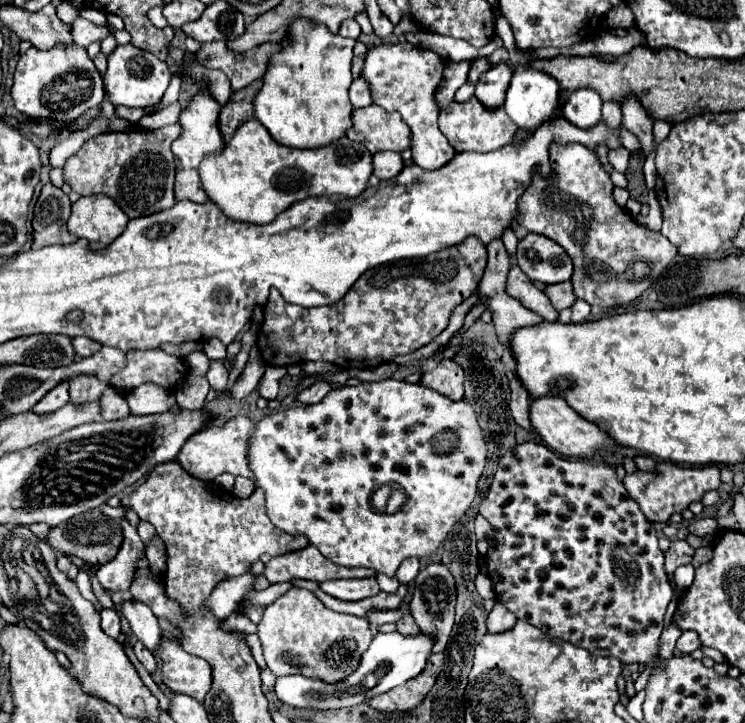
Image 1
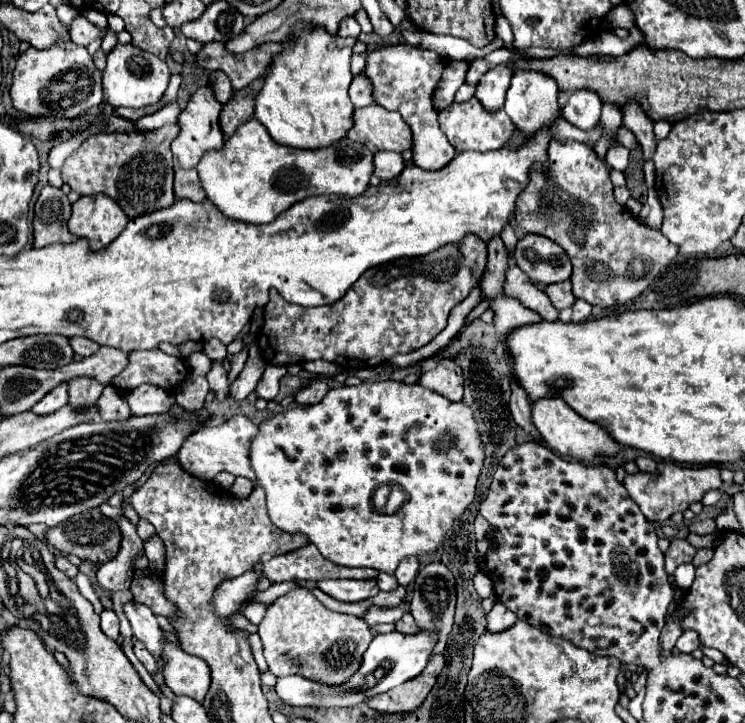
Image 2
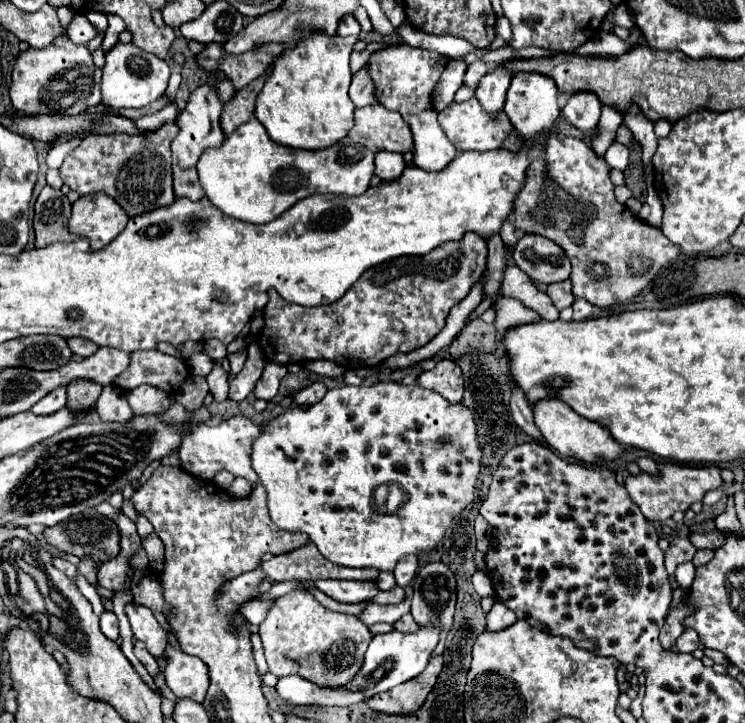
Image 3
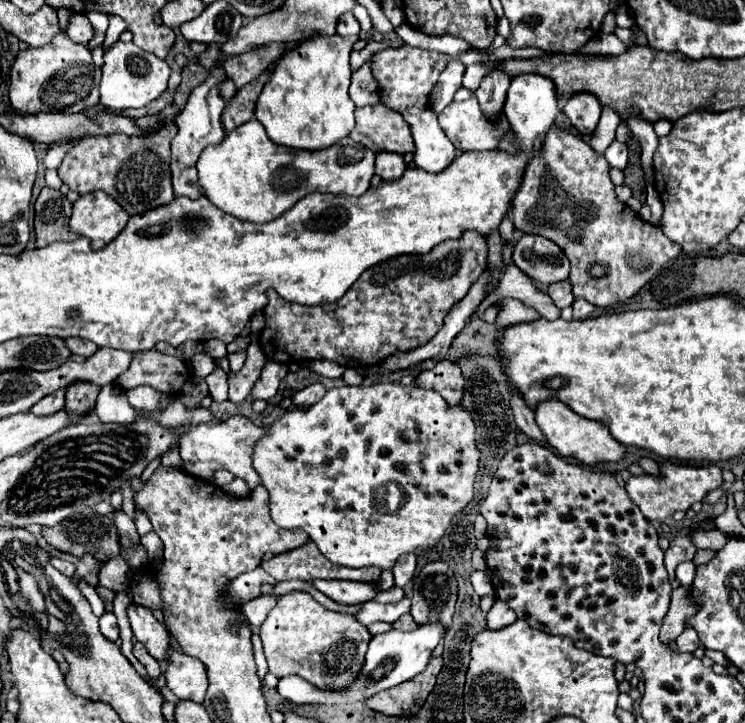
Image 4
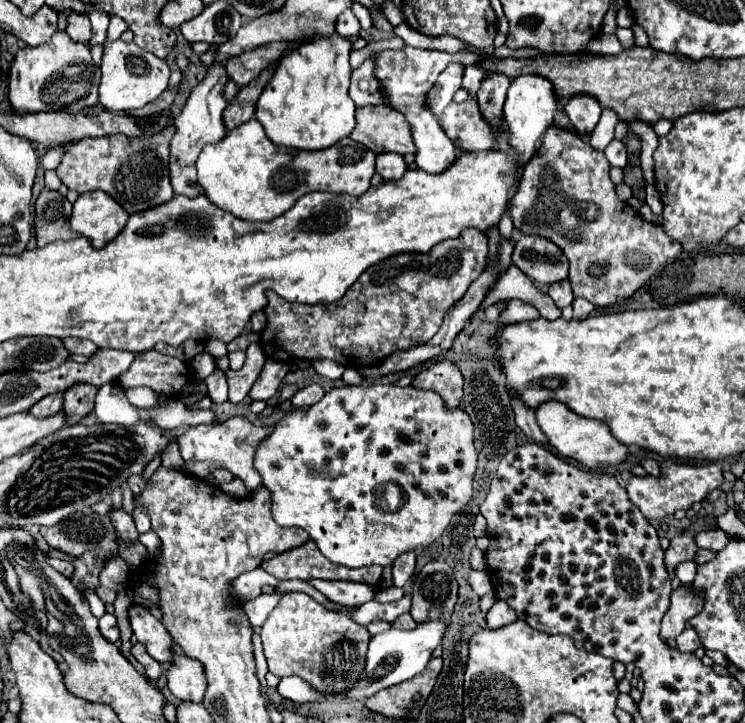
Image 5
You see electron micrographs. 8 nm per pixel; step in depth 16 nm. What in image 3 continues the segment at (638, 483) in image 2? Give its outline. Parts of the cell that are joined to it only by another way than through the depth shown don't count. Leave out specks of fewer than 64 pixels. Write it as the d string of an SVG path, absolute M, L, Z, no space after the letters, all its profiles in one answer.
M660 462L658 474L642 472L636 476L628 476L624 480L624 486L626 486L630 498L638 504L638 508L650 522L664 522L674 512L684 512L690 508L690 504L700 502L708 490L720 488L722 478L720 478L720 468L714 464L710 464L710 466L680 466L676 462Z

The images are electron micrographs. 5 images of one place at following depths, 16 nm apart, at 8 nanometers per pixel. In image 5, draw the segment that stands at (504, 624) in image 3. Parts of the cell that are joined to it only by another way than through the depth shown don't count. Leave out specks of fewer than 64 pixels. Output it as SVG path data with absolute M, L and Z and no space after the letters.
M496 600L496 604L490 608L490 612L486 614L488 620L488 628L496 630L502 626L508 626L516 620L516 612L512 612L512 608L508 608L508 604L504 604L504 600Z

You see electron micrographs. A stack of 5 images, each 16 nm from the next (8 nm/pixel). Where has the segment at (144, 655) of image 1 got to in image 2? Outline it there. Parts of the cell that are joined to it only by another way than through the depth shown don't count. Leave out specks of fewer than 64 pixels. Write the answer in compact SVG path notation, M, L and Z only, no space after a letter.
M136 642L136 644L134 644L134 654L136 654L136 658L144 664L144 668L146 668L150 674L154 674L154 672L156 672L156 668L158 668L156 658L154 658L146 648L144 648L144 644Z

